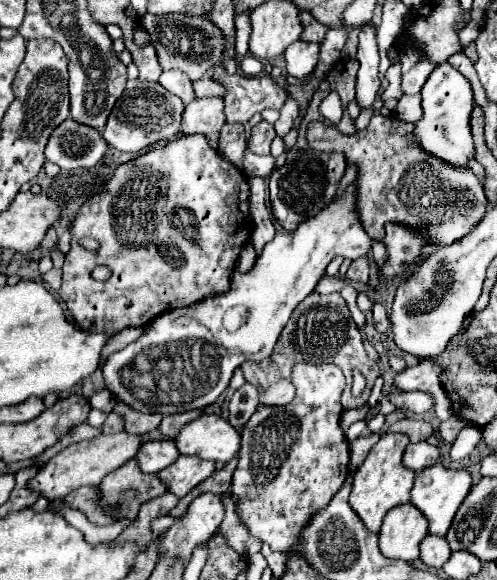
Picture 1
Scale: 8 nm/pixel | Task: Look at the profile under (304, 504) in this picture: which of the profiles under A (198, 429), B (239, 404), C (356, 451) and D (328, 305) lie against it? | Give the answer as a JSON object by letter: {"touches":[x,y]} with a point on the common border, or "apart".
{"A":{"touches":[240,443]},"B":{"touches":[251,416]},"C":{"touches":[348,458]},"D":{"touches":[294,385]}}

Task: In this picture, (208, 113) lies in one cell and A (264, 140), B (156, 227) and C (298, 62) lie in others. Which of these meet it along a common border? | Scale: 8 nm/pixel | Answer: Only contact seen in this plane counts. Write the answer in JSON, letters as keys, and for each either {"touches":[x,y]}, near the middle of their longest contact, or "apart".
{"A":"apart","B":{"touches":[204,136]},"C":"apart"}

